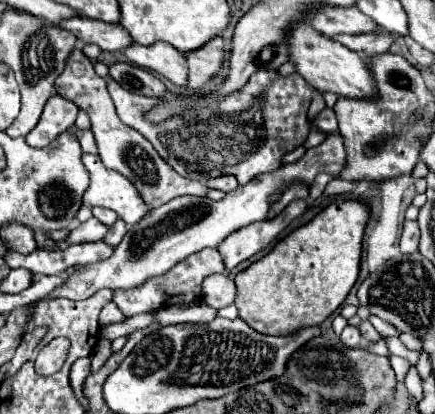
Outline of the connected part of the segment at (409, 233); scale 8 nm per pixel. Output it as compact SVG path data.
M405 221L403 223L399 247L401 247L401 253L415 253L417 251L417 247L419 247L419 225L417 225L417 221Z

